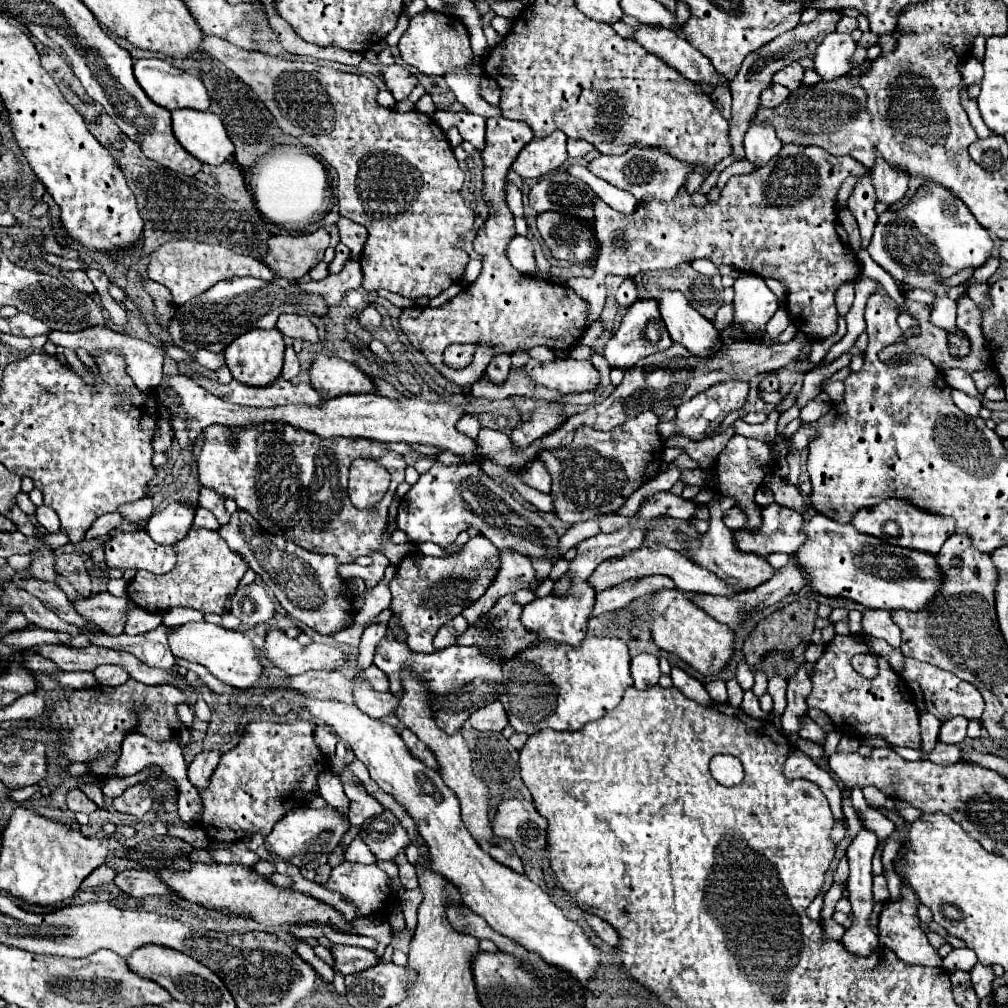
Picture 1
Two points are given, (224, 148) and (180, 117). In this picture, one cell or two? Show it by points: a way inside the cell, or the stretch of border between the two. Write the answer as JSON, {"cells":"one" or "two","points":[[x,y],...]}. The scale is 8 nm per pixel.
{"cells":"one","points":[[201,134]]}

